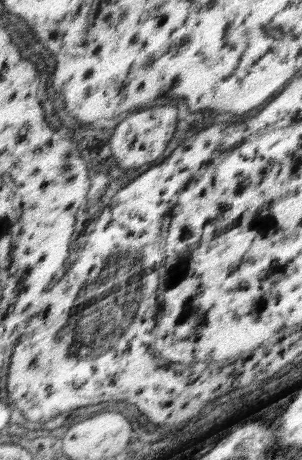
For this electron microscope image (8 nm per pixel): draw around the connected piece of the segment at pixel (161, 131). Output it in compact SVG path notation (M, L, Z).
M156 106L156 108L146 108L140 112L134 112L130 118L126 118L118 128L112 138L112 148L114 156L118 158L122 168L138 168L144 164L154 162L168 146L176 132L176 122L178 122L178 110L176 106Z

